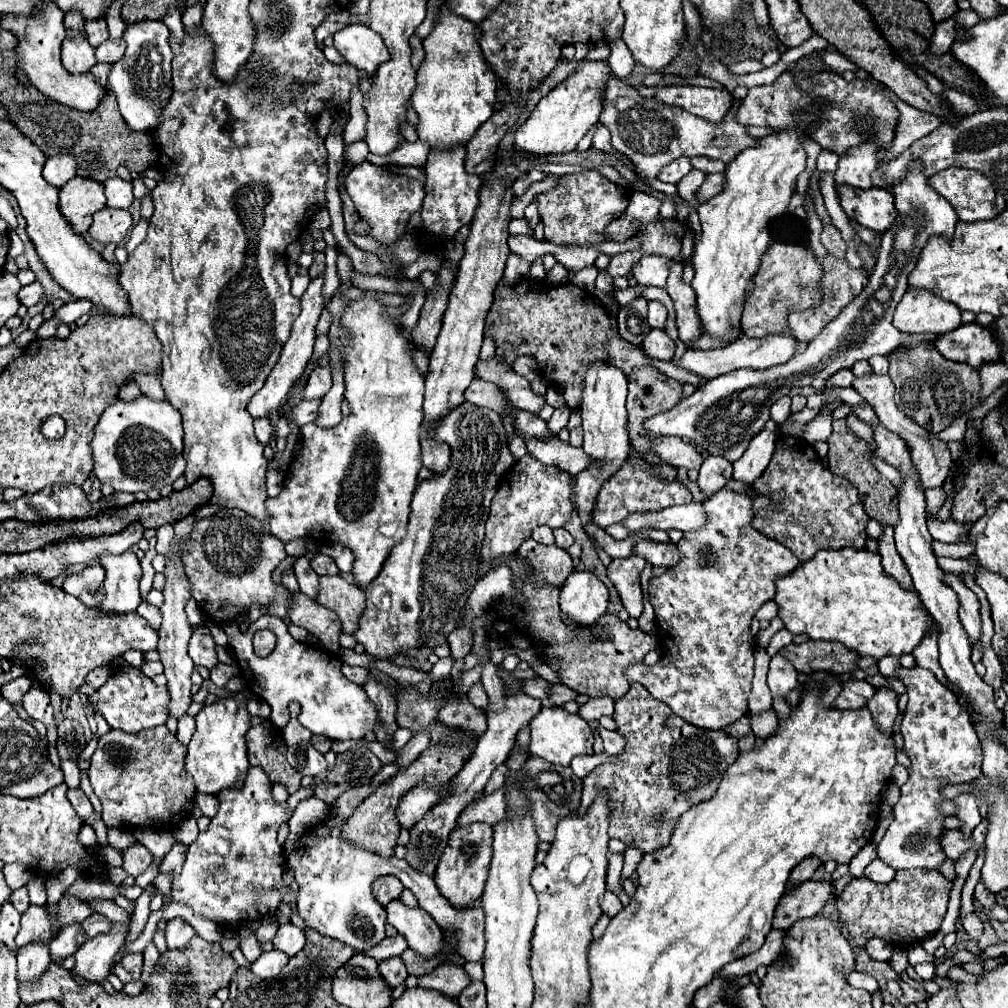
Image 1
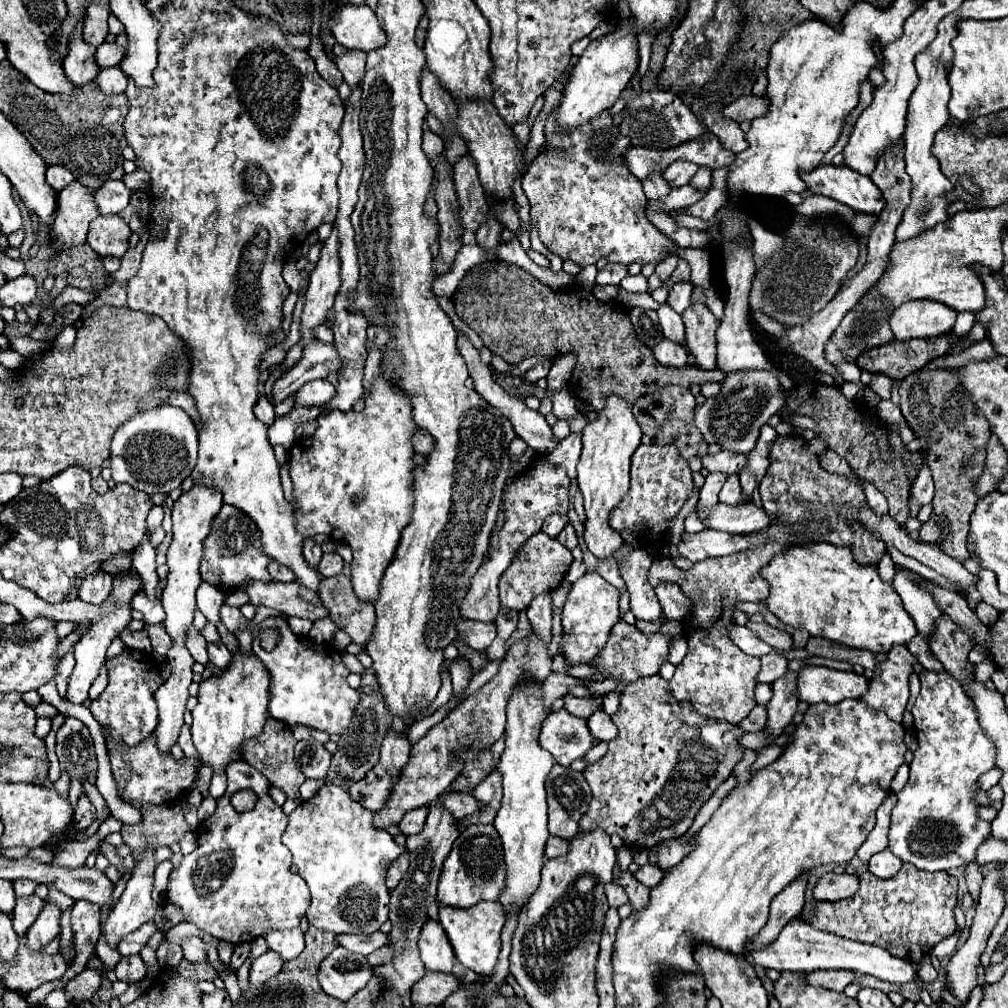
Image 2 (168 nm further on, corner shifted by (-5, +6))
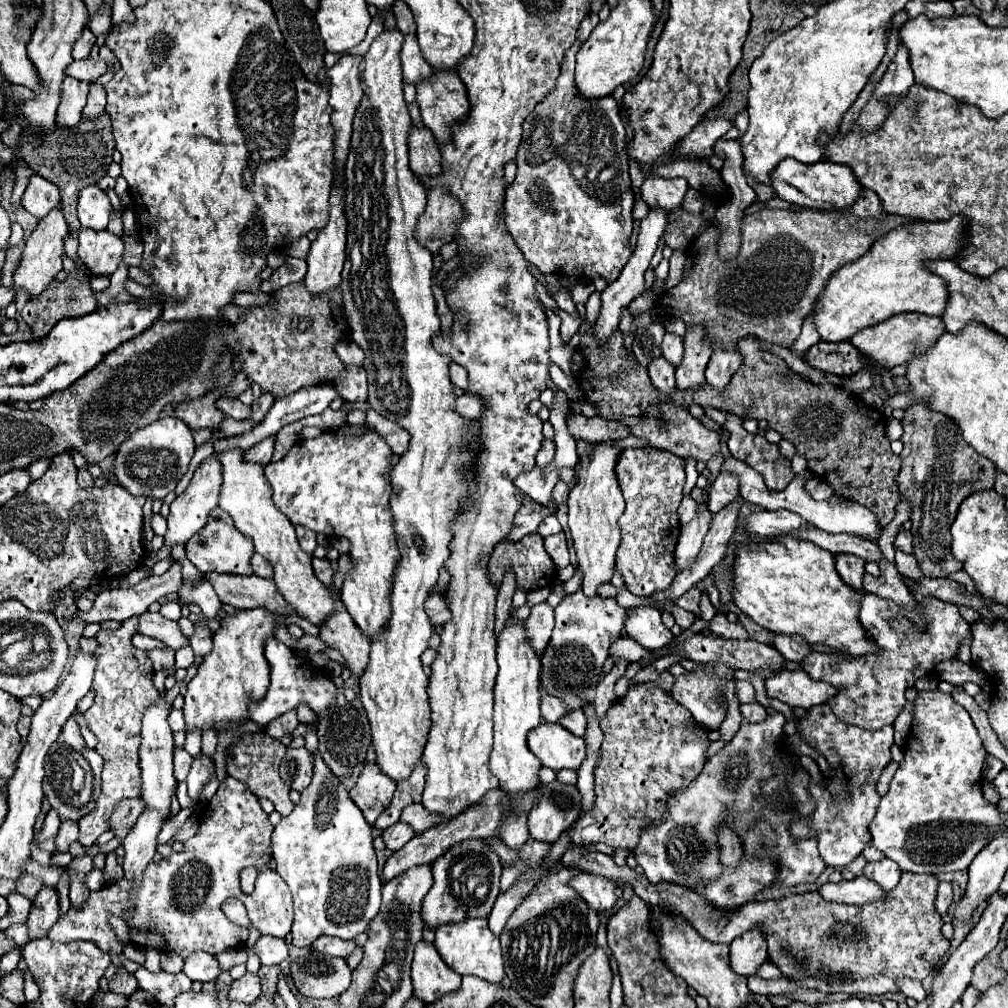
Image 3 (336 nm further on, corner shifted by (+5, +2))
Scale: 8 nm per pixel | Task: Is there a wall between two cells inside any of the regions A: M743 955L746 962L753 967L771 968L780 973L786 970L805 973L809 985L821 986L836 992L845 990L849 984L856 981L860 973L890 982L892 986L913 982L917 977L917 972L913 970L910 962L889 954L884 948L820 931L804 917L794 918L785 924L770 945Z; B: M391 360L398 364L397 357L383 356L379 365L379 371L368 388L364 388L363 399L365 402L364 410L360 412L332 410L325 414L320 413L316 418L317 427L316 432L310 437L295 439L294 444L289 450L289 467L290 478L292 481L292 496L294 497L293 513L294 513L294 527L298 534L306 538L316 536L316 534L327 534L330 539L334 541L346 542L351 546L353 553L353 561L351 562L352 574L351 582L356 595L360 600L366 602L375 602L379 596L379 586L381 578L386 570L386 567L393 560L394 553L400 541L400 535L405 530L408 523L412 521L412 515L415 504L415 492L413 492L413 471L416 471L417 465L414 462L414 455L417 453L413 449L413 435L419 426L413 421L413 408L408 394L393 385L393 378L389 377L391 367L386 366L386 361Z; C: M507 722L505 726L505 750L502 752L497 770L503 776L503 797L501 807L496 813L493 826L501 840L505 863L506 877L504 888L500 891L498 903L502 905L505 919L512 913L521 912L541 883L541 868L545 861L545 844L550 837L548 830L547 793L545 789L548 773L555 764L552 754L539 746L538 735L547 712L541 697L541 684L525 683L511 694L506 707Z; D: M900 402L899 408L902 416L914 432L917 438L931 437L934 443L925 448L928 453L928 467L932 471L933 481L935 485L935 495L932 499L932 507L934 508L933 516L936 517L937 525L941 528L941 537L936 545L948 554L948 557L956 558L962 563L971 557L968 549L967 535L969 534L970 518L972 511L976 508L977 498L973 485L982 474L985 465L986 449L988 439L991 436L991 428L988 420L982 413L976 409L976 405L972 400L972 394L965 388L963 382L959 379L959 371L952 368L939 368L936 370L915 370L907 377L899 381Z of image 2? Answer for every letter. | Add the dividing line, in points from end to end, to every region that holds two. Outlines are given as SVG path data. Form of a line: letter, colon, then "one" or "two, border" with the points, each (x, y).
A: two, border (806, 974), (818, 968), (849, 968), (856, 975)
B: one
C: one
D: one

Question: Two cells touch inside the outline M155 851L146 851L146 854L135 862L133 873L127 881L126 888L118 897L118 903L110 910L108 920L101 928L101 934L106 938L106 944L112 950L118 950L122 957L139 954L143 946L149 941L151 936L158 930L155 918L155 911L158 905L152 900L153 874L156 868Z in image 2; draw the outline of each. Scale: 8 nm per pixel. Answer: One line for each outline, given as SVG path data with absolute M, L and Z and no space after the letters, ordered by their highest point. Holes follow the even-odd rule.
M146 851L146 854L139 860L135 862L133 867L133 873L127 881L126 888L122 894L118 897L118 903L110 910L108 914L108 920L101 928L101 934L106 938L106 944L116 950L120 942L132 934L132 932L138 930L144 922L152 920L155 918L155 911L157 911L158 905L152 900L152 884L153 884L153 874L156 868L155 863L155 851Z
M148 920L148 922L144 922L138 930L125 936L116 950L118 950L124 958L132 954L139 954L140 950L142 950L143 946L145 946L157 930L156 922Z

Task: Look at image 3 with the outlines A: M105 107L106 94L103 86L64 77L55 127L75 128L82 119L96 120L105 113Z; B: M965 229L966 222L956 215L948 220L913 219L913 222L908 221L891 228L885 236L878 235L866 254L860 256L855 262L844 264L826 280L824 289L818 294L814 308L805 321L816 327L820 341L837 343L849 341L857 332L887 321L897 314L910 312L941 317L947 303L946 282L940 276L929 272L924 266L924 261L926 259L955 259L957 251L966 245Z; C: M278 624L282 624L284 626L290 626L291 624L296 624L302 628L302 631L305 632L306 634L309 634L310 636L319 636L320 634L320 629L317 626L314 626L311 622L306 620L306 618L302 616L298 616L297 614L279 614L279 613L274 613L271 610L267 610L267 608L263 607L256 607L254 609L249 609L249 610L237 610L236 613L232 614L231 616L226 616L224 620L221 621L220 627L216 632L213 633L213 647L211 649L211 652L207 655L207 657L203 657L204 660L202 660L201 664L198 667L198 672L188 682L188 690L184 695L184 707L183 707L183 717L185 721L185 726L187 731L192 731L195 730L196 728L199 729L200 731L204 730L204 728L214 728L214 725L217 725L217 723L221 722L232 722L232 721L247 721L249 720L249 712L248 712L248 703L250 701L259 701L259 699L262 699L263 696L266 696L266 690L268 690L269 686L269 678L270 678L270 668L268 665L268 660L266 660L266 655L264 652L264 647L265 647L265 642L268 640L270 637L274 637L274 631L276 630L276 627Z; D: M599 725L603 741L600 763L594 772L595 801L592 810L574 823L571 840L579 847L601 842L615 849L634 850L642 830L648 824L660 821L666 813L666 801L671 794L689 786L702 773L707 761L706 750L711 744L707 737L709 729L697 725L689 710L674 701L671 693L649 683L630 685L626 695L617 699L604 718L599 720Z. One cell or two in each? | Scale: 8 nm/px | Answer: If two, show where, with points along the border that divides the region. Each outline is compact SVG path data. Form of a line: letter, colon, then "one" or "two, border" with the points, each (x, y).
A: two, border (90, 83), (86, 101), (81, 109), (83, 118)
B: one
C: one
D: one

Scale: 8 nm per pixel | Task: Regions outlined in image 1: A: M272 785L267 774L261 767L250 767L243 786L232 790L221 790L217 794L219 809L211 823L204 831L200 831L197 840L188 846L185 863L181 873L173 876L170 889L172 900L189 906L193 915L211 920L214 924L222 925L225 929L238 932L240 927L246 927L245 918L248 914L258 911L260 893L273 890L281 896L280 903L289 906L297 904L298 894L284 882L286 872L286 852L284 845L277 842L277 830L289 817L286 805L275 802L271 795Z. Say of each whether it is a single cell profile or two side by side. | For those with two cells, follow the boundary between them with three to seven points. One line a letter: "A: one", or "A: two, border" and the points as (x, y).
A: one

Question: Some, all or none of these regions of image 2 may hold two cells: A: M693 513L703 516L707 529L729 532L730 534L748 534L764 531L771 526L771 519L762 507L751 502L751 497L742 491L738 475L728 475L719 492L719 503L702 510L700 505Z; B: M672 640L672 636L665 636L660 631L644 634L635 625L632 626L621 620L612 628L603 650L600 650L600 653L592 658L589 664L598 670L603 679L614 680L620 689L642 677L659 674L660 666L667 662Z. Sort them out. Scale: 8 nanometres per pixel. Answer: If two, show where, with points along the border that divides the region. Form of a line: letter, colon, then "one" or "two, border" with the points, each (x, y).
A: two, border (750, 502), (737, 505), (719, 503)
B: one

